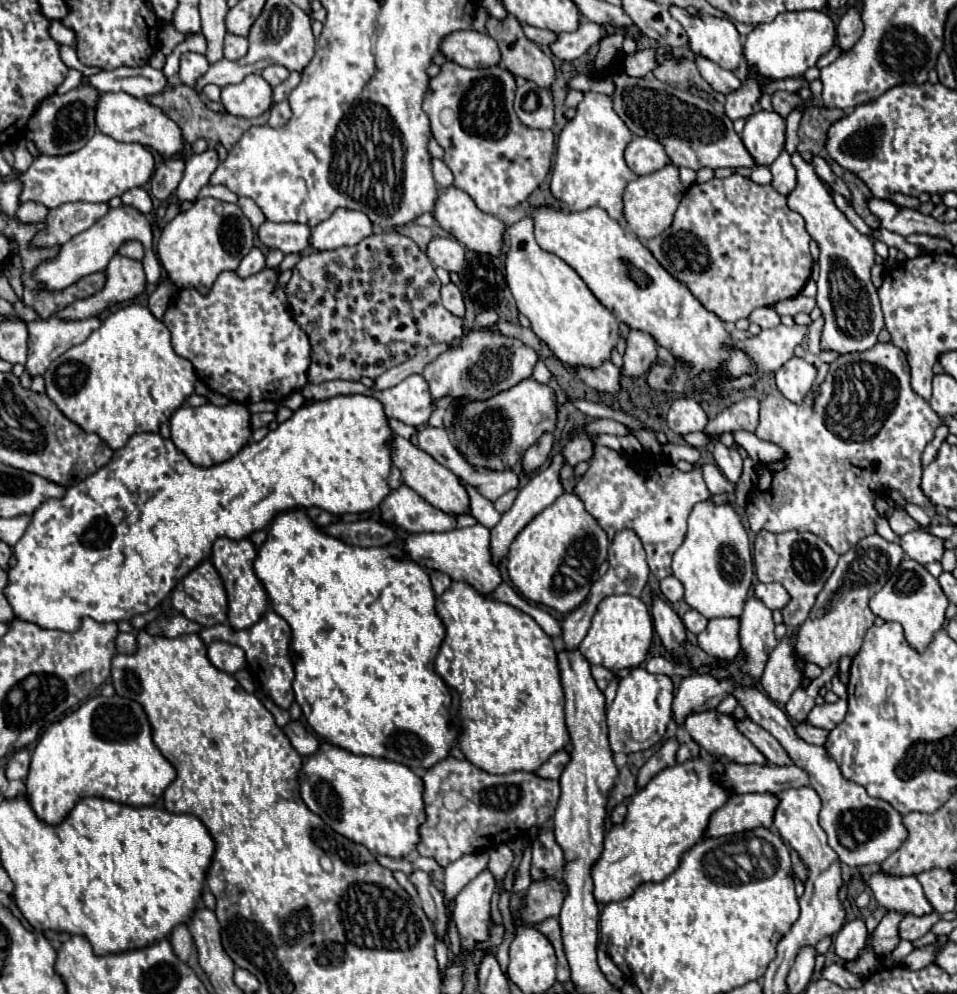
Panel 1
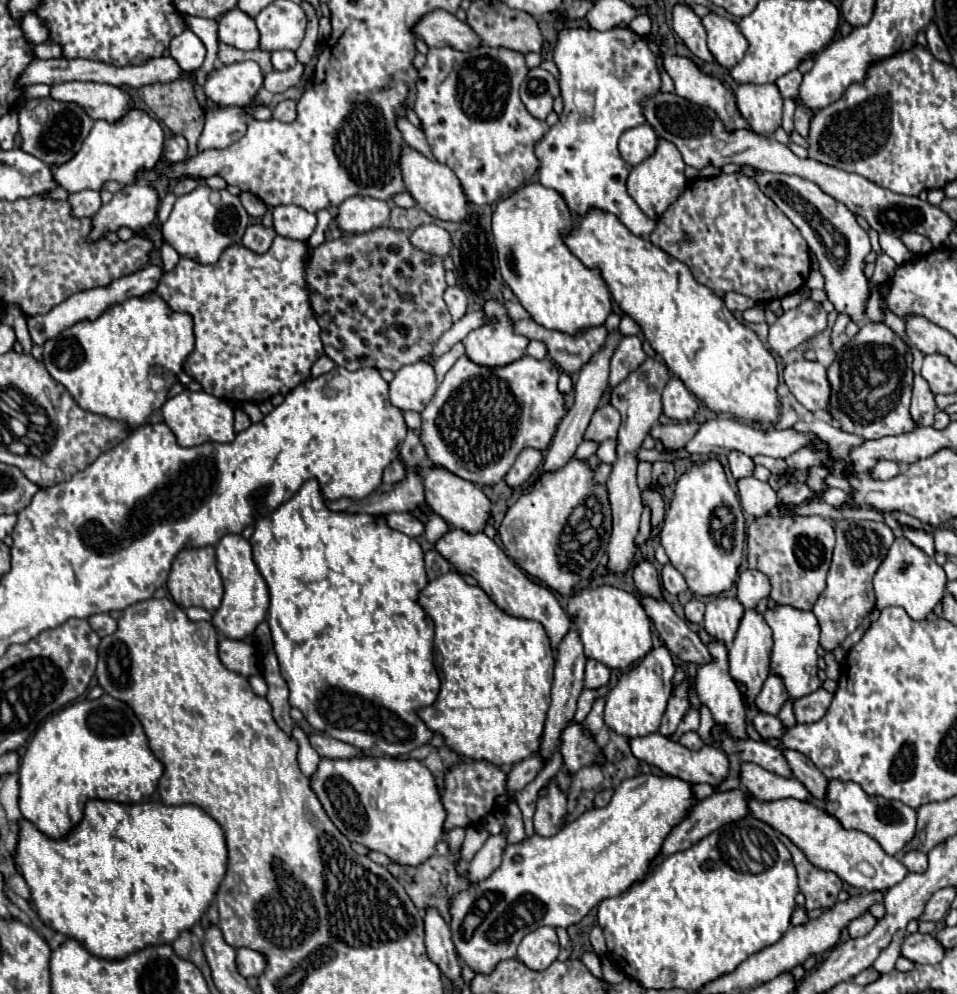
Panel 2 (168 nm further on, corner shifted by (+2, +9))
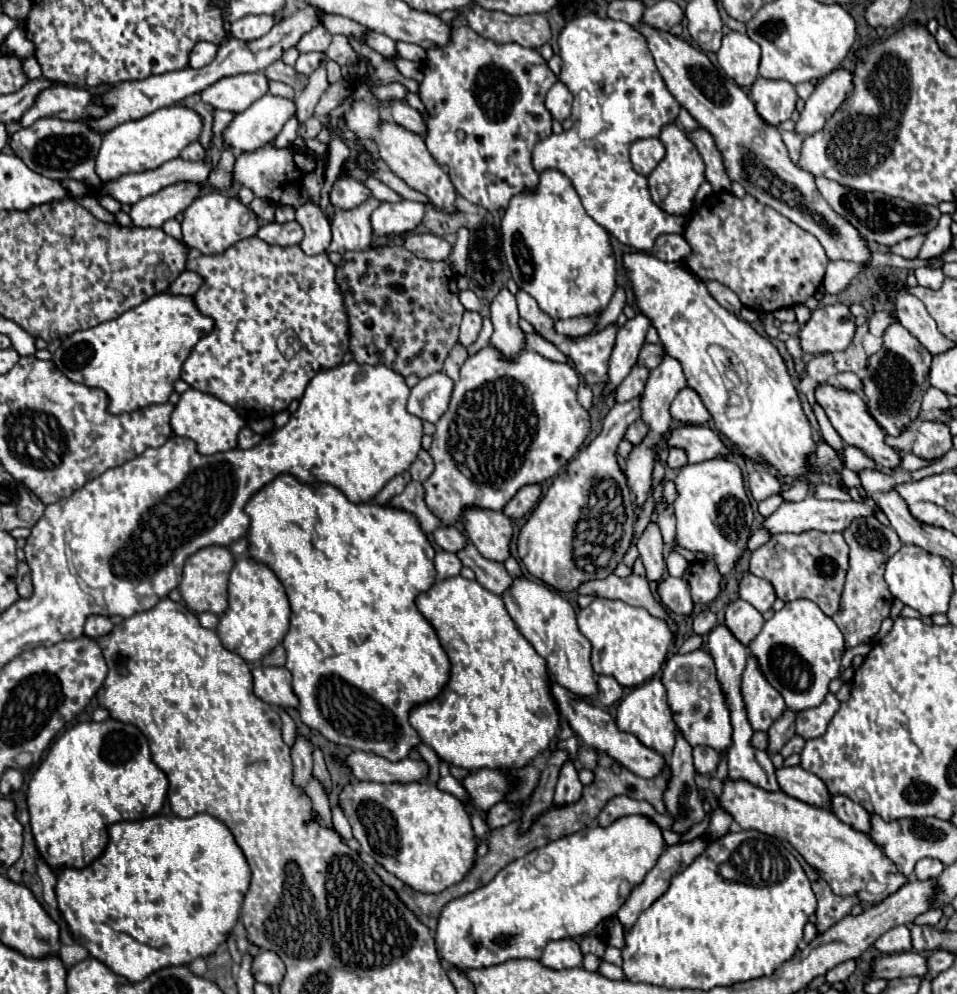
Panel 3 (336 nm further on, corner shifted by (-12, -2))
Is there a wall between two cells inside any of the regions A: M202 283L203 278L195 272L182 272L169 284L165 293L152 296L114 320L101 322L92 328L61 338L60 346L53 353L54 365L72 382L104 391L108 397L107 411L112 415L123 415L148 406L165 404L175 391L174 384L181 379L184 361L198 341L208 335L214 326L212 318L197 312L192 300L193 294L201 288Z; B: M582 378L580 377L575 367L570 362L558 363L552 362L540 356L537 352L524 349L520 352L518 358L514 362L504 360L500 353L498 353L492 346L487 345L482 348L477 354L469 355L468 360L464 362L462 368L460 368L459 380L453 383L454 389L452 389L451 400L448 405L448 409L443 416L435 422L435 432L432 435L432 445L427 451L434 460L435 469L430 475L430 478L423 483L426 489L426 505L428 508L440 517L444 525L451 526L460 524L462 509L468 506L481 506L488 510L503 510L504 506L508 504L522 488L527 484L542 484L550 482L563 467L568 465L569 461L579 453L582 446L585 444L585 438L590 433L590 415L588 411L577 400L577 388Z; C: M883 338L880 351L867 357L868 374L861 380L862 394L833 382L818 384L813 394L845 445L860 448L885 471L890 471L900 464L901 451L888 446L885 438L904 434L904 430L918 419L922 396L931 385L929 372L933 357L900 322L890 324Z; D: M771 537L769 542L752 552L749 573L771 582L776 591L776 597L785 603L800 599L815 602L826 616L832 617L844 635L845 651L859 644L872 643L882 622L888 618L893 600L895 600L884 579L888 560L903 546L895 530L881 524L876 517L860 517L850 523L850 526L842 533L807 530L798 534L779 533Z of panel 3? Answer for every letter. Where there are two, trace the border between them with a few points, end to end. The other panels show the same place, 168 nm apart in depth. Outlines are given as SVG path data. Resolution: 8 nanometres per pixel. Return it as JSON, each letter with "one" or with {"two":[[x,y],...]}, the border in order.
{"A":{"two":[[164,293],[189,295],[191,297]]},"B":"one","C":{"two":[[862,394],[867,413],[887,435]]},"D":{"two":[[842,533],[843,539],[848,546],[848,569],[844,578],[838,609],[833,616]]}}

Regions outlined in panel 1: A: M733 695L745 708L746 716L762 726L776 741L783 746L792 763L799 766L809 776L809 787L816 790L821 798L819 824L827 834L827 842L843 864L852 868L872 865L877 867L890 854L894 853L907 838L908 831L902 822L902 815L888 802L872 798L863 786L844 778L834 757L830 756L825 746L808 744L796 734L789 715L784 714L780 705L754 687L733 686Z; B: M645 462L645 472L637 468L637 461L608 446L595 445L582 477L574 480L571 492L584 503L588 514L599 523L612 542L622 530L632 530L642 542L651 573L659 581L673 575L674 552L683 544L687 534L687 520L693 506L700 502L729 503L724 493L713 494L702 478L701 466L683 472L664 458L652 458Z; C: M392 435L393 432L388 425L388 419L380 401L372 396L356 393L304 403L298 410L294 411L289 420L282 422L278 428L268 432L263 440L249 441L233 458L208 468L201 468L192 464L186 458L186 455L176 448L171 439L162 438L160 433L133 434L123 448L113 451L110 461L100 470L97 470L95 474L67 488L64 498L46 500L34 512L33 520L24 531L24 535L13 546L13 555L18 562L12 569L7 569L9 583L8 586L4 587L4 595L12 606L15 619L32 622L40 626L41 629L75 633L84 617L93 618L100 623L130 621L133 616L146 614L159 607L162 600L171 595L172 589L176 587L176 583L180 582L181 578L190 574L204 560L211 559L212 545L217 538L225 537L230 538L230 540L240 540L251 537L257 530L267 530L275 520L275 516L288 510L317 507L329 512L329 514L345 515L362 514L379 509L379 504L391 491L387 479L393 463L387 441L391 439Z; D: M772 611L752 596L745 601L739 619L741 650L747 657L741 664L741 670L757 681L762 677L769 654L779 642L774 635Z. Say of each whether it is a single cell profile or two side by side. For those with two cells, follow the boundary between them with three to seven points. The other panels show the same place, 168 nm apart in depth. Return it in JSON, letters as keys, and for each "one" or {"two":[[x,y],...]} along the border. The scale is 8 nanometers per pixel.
{"A":"one","B":"one","C":"one","D":"one"}

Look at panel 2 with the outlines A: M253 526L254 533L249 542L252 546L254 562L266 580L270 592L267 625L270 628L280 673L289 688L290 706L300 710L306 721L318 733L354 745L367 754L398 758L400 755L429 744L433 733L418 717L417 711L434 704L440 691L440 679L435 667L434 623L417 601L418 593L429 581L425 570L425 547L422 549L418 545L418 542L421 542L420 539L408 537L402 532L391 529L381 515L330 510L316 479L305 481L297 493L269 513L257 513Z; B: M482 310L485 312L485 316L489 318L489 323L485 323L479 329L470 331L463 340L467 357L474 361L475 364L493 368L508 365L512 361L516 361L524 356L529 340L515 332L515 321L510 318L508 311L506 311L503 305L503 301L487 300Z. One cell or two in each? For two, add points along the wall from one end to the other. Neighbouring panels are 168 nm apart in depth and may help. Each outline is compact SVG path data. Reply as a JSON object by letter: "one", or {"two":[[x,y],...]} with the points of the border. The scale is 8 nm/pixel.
{"A":"one","B":"one"}

